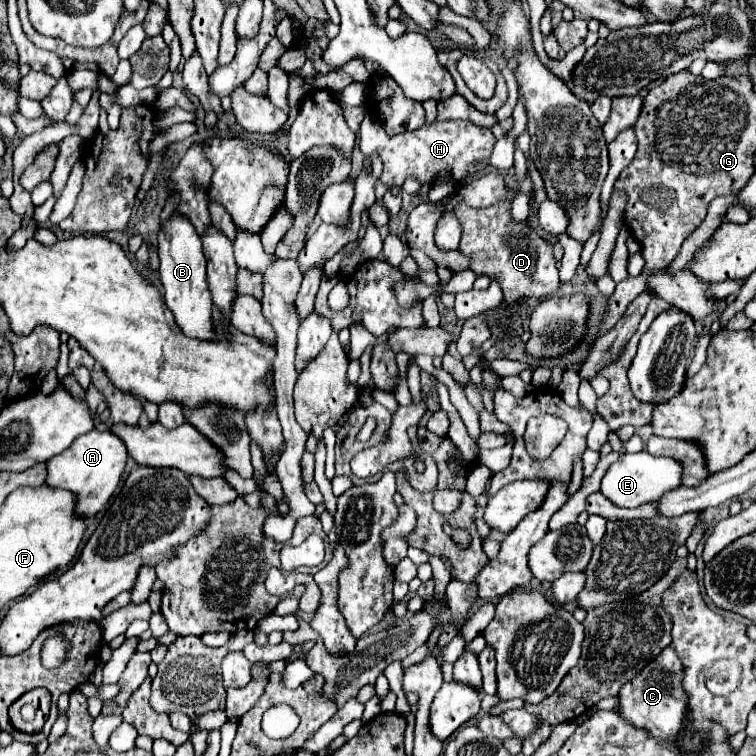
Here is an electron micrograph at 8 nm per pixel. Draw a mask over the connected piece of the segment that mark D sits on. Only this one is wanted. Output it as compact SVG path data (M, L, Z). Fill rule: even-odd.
M512 190L508 194L508 200L504 200L504 204L492 206L492 208L468 208L466 204L462 204L460 208L454 210L462 230L464 230L464 248L460 248L466 256L472 258L470 268L480 276L486 274L490 278L498 278L504 290L504 300L512 302L512 300L520 300L522 296L526 298L544 298L544 296L552 296L558 292L560 288L560 280L558 280L558 270L556 270L556 262L552 258L552 248L544 242L544 238L540 234L536 234L536 228L528 228L528 222L522 224L514 224L510 218L510 200L512 200Z

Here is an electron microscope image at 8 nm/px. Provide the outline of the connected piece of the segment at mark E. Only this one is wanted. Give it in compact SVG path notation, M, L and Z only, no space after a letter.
M646 450L636 452L636 454L622 454L618 462L614 462L606 476L602 478L602 494L612 500L616 506L622 508L636 508L646 502L658 500L664 492L676 490L682 486L682 474L684 466L670 458L670 456L652 456Z

